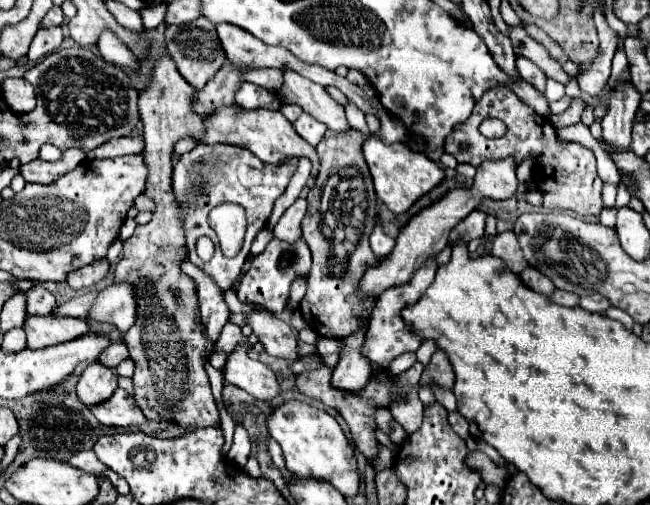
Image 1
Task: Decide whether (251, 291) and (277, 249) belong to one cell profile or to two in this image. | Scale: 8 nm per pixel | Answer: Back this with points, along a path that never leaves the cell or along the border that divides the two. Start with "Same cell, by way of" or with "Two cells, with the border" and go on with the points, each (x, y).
Same cell, by way of (263, 270)

